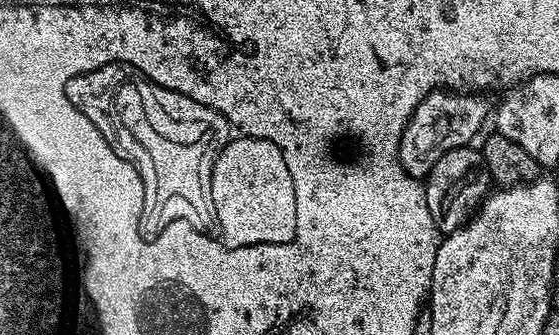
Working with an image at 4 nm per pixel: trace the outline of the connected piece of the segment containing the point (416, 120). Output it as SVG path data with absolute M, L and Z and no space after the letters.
M438 89L421 101L404 127L400 139L400 163L404 171L413 178L423 179L434 167L439 155L472 144L473 137L482 127L488 113L489 116L491 113L491 103L489 107L486 99L486 96L479 93Z

